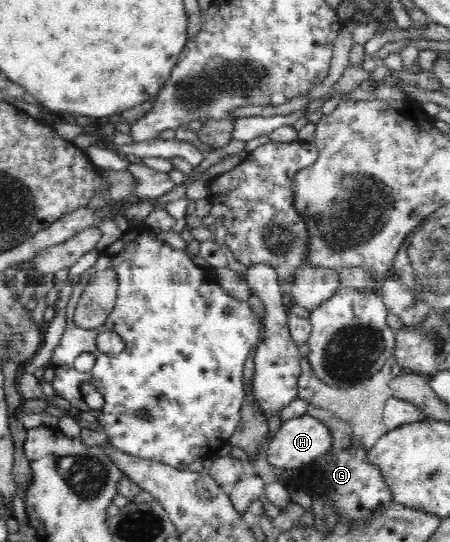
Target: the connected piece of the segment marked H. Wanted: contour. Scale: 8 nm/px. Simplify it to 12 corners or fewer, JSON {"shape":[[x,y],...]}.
{"shape":[[310,415],[288,418],[266,462],[303,469],[332,448],[332,432]]}

